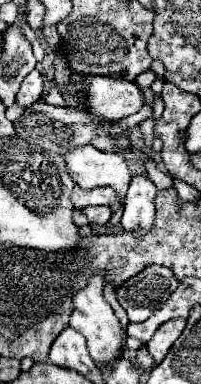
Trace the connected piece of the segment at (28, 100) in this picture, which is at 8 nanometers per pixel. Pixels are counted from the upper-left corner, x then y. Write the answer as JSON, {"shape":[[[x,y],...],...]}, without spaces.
{"shape":[[[34,69],[32,73],[26,75],[20,91],[18,91],[18,97],[16,97],[16,103],[22,105],[22,107],[30,107],[32,103],[40,101],[42,99],[42,89],[44,89],[44,81],[42,81],[42,75]]]}

